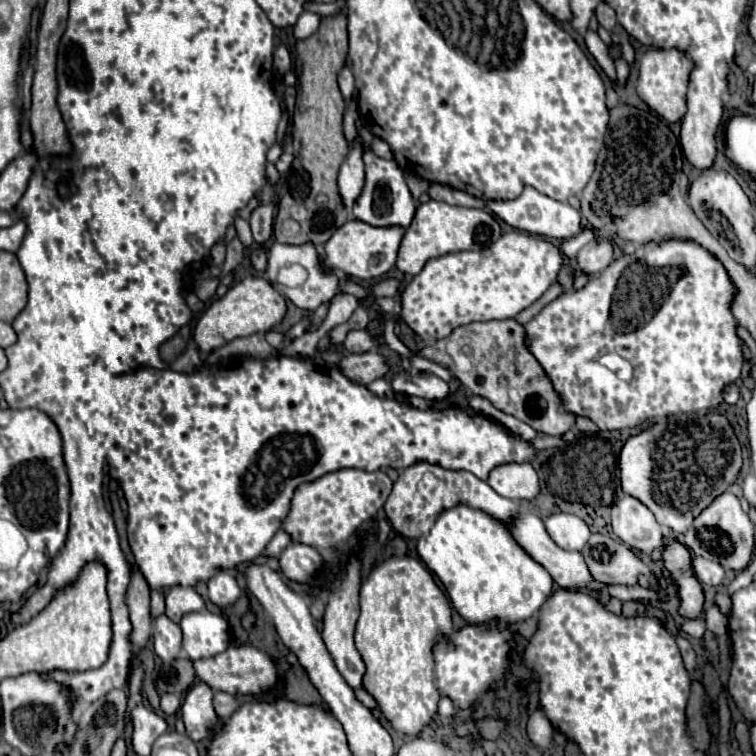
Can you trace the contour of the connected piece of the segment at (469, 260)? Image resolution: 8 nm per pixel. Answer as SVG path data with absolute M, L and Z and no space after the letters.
M511 230L485 250L455 252L429 260L421 274L403 290L401 314L425 342L445 338L453 328L471 322L513 318L557 282L561 264L563 254L557 246L539 236Z

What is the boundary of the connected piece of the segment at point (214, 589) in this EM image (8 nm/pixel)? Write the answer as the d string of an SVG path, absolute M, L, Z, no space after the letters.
M219 570L215 576L209 578L207 584L209 584L209 600L217 606L233 604L241 596L235 576L227 570Z

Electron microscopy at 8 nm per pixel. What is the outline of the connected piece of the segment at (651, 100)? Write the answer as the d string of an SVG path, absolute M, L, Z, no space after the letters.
M649 50L643 54L643 64L639 62L639 78L637 78L637 94L639 98L655 110L659 116L663 116L669 122L679 122L687 112L687 84L689 84L689 72L693 68L693 62L687 54L679 50Z

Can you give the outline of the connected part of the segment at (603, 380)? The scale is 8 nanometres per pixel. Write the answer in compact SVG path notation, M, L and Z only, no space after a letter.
M667 238L659 244L657 242L647 242L647 244L643 244L635 250L635 256L633 254L623 254L605 272L601 272L597 278L589 280L589 284L585 284L581 290L563 292L559 298L555 298L551 304L547 304L531 322L527 322L523 326L525 328L525 346L537 358L537 362L541 364L541 368L545 370L545 376L551 380L553 390L561 398L563 410L567 414L575 414L575 416L583 416L583 418L593 420L599 426L599 430L635 428L649 418L663 418L663 416L669 416L669 414L711 410L711 408L717 408L723 402L725 386L733 384L741 376L741 366L745 362L743 348L741 348L741 338L737 334L737 318L731 312L735 294L737 294L737 288L735 288L733 280L729 278L729 272L721 264L721 260L715 254L711 254L709 250L705 250L701 244L697 244L693 240L679 240L679 238Z

